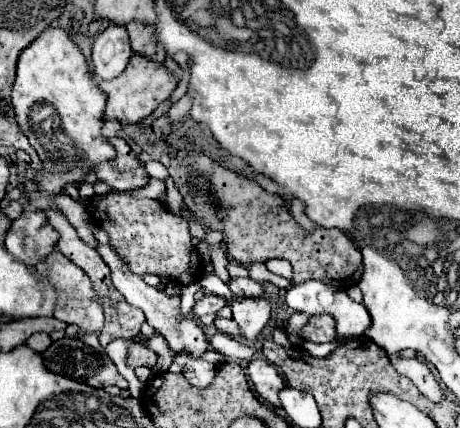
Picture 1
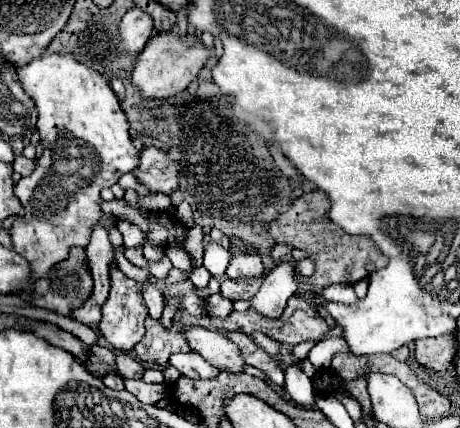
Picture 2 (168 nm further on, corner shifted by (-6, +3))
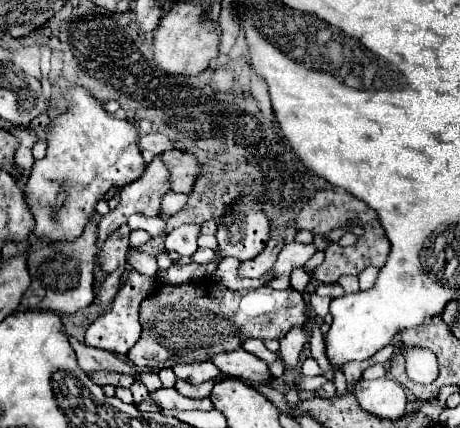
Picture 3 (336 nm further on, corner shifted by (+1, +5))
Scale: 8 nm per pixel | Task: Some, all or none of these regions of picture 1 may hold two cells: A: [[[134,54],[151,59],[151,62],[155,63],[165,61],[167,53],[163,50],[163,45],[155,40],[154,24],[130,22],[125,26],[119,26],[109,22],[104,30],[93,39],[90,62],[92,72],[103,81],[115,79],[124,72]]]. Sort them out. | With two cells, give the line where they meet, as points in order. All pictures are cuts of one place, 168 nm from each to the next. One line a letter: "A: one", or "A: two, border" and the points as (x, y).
A: two, border (125, 26), (130, 48), (135, 53)

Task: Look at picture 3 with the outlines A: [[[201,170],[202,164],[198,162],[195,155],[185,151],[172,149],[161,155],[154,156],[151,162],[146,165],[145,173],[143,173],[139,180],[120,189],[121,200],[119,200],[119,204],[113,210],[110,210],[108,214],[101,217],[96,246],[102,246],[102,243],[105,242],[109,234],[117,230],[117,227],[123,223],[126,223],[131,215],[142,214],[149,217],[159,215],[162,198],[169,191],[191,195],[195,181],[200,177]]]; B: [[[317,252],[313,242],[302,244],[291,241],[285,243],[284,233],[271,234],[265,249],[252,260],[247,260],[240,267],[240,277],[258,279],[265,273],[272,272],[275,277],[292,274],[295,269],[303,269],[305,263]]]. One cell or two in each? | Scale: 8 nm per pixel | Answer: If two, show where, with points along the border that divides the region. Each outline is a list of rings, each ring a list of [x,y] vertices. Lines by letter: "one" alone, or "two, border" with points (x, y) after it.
A: two, border (161, 155), (169, 173), (171, 190)
B: two, border (285, 243), (277, 254), (272, 269)

